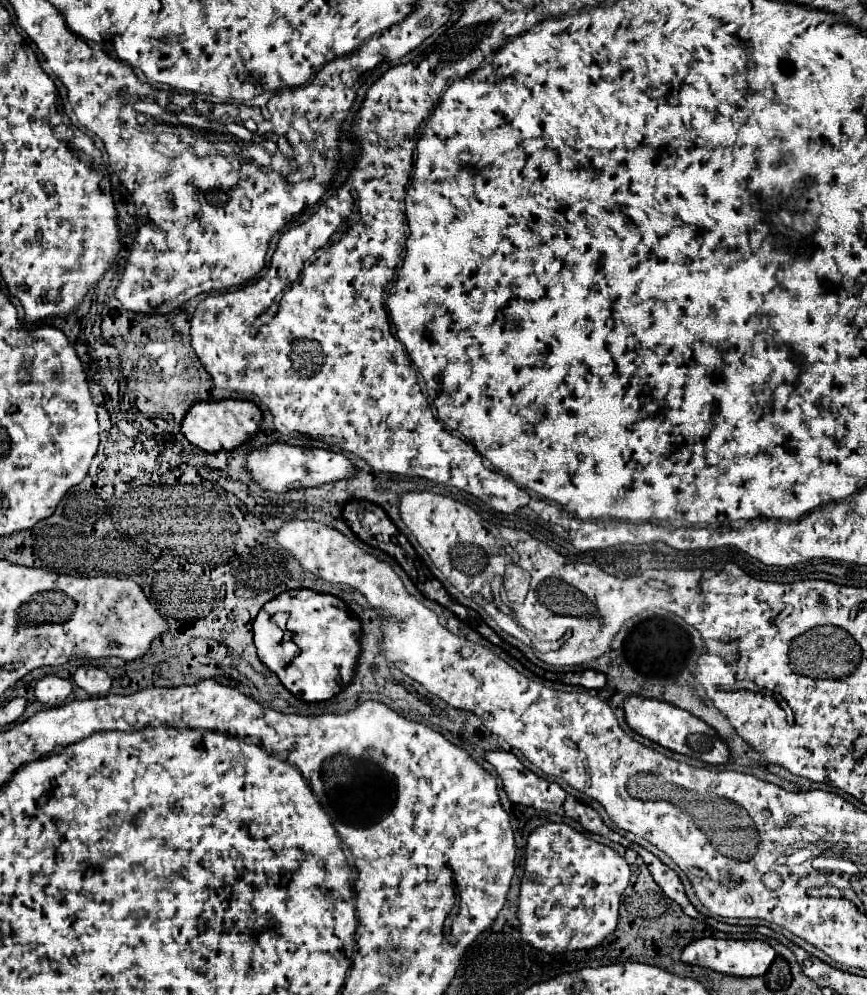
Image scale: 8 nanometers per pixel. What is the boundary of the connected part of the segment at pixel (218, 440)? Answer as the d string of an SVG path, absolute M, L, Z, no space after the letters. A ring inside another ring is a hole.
M241 400L201 402L201 404L191 406L191 412L187 412L187 416L183 418L181 430L193 446L209 454L215 454L221 450L235 450L247 444L253 436L259 434L261 422L263 422L263 414L253 402L241 402Z

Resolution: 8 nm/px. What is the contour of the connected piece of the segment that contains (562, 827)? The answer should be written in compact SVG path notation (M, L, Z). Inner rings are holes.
M543 824L531 832L525 848L525 874L519 892L519 932L525 942L547 954L563 954L567 950L587 950L599 946L617 930L619 906L629 886L629 864L613 848L599 844L567 824Z

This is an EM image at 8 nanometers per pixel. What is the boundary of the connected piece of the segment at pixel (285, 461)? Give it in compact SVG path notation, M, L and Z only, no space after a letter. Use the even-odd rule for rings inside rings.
M279 442L253 450L247 460L247 470L251 470L251 476L255 478L255 482L259 482L265 490L271 490L271 492L289 492L299 488L323 486L329 482L345 480L359 472L357 466L339 452L329 452L319 448L297 448L297 446L279 444Z

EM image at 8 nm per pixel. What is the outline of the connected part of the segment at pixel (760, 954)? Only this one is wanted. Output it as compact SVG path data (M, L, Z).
M701 938L685 946L681 960L687 964L697 964L731 976L761 976L767 972L775 960L775 950L763 940L719 940L719 938Z

